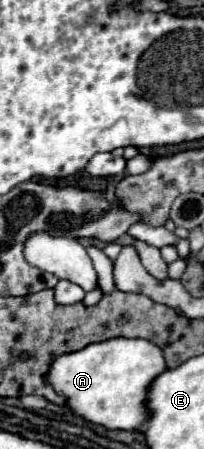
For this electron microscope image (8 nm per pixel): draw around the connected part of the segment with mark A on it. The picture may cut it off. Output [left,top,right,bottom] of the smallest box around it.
[46,338,164,430]

